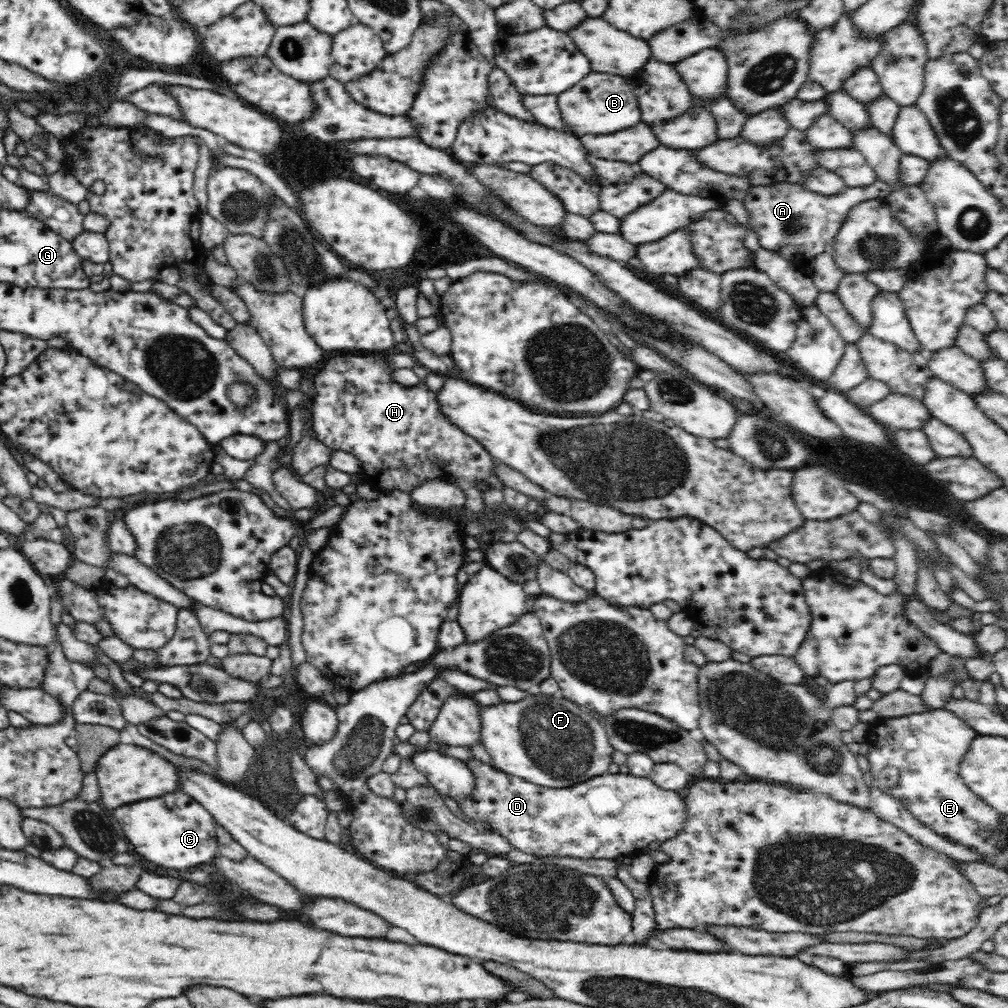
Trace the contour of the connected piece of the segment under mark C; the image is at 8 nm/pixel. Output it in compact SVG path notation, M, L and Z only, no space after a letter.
M182 789L162 798L123 804L111 813L134 852L156 866L186 870L218 855L212 813Z

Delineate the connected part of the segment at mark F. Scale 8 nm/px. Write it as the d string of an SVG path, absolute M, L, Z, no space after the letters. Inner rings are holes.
M535 687L532 693L522 696L516 702L502 701L486 706L478 704L477 720L479 720L477 740L488 752L492 764L528 783L548 788L568 788L608 773L612 766L615 748L608 739L607 728L602 726L600 717L594 718L592 710L581 707L562 693L544 694L542 689Z

